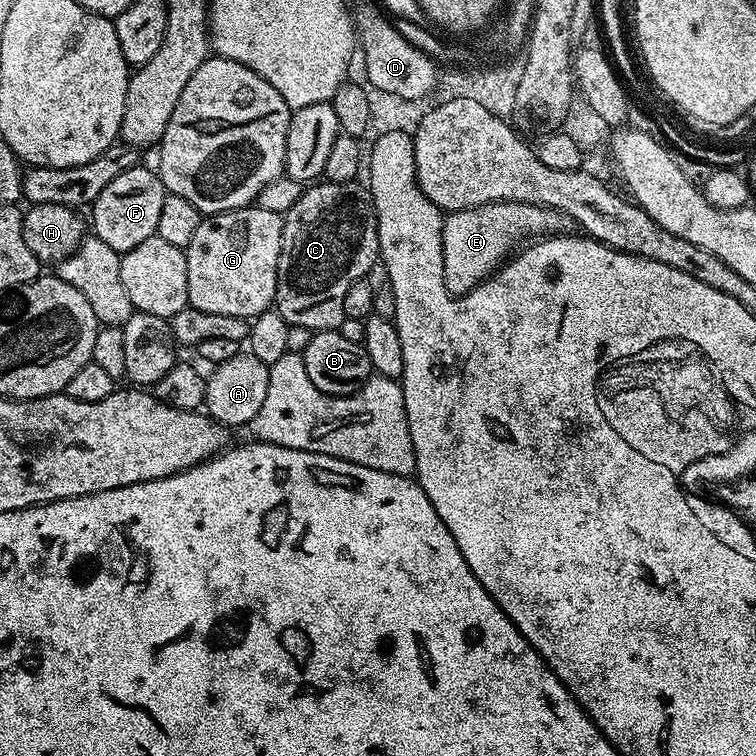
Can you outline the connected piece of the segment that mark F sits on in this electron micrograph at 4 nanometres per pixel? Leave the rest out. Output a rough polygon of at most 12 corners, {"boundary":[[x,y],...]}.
{"boundary":[[143,166],[118,174],[90,206],[110,250],[156,235],[166,193]]}

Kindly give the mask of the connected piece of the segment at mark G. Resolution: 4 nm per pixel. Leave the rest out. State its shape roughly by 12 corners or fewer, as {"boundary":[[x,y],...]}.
{"boundary":[[205,215],[189,305],[255,318],[276,299],[283,216]]}

